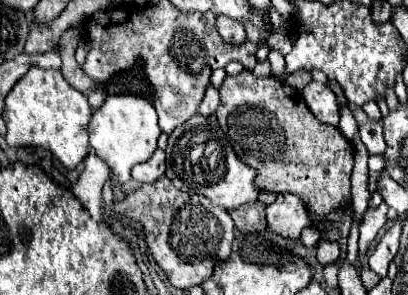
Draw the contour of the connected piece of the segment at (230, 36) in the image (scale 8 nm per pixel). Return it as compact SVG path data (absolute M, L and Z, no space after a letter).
M217 16L217 30L223 40L229 44L241 44L245 42L245 30L239 20L233 20L229 16Z

